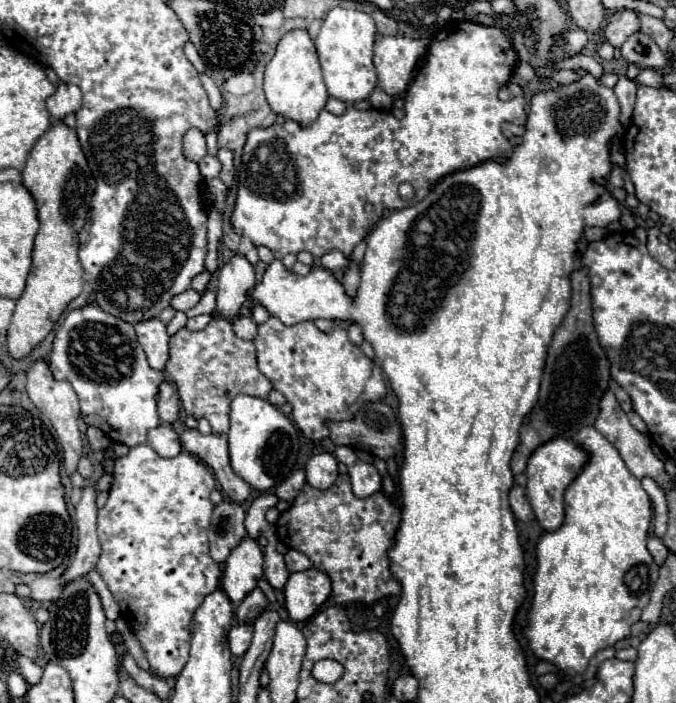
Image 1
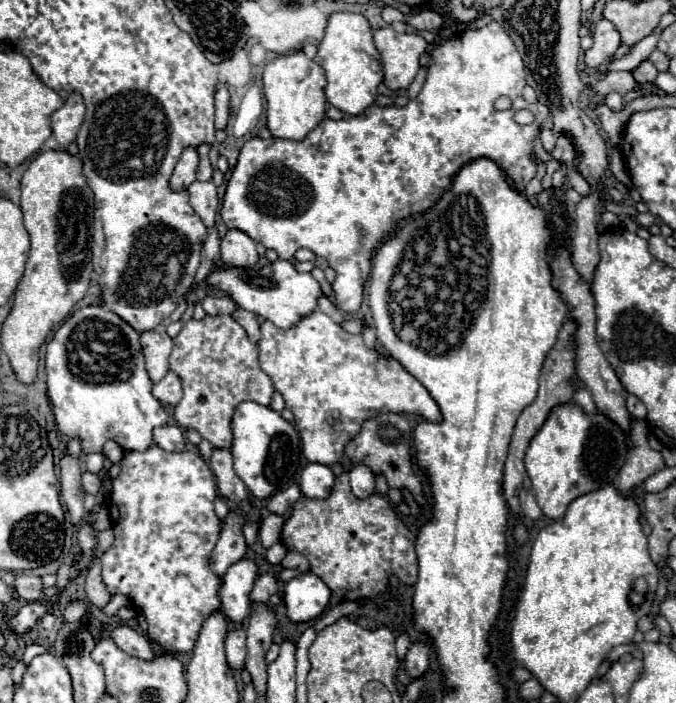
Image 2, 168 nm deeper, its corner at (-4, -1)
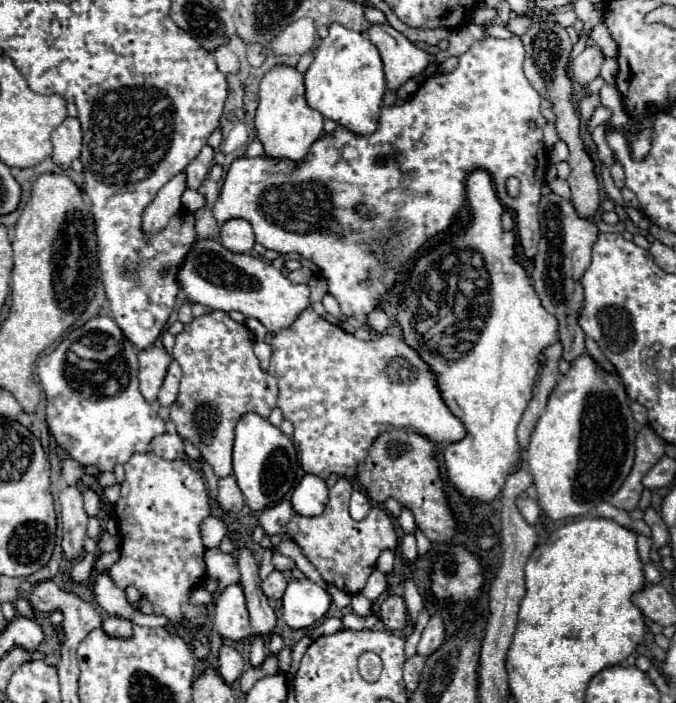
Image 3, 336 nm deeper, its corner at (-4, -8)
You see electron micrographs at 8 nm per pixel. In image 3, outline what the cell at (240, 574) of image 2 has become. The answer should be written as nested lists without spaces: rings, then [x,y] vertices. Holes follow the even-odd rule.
[[[240,583],[228,585],[214,601],[214,627],[224,639],[230,641],[250,637],[250,619]]]

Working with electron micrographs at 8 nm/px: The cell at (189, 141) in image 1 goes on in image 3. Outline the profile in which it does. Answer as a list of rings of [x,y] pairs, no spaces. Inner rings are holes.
[[[178,173],[158,191],[156,199],[144,211],[142,227],[146,233],[156,233],[162,227],[166,227],[170,217],[182,209],[184,191],[186,191],[186,173]]]

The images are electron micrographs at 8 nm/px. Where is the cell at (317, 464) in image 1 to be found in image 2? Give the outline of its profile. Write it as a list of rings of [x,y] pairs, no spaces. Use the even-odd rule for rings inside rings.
[[[308,464],[300,476],[300,492],[306,498],[326,498],[334,486],[334,474],[324,464]]]

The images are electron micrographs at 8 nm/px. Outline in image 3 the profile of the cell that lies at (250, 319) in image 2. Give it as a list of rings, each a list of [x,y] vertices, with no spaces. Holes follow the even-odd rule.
[[[256,343],[256,357],[260,359],[260,367],[266,371],[270,365],[270,347],[266,343]]]

